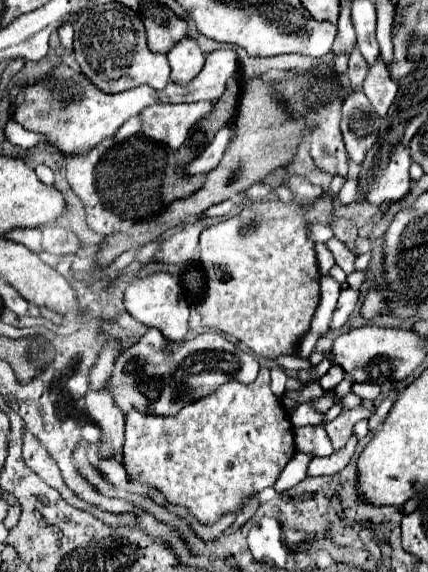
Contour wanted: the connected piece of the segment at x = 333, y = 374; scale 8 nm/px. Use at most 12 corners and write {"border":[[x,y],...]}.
{"border":[[332,368],[320,378],[324,390],[332,390],[342,382],[344,370]]}

